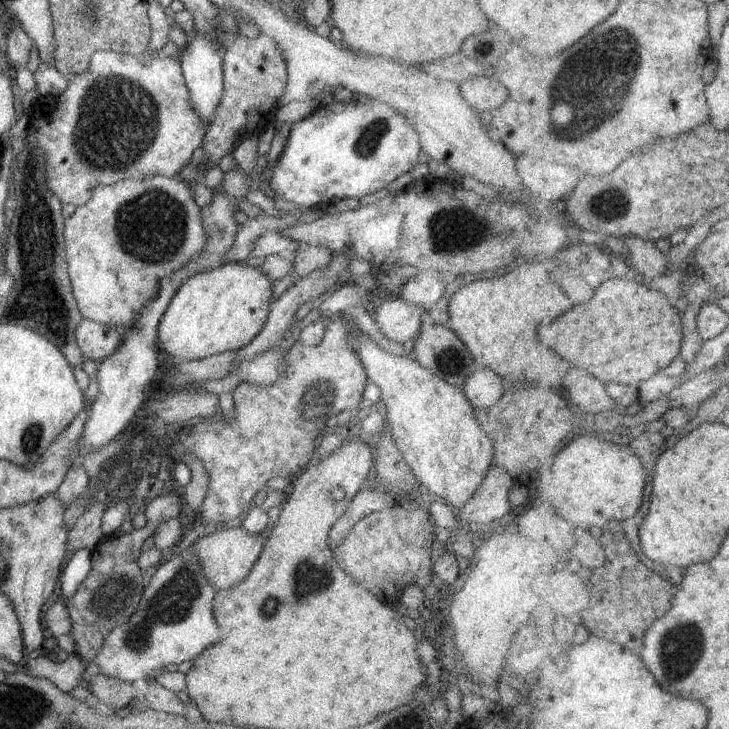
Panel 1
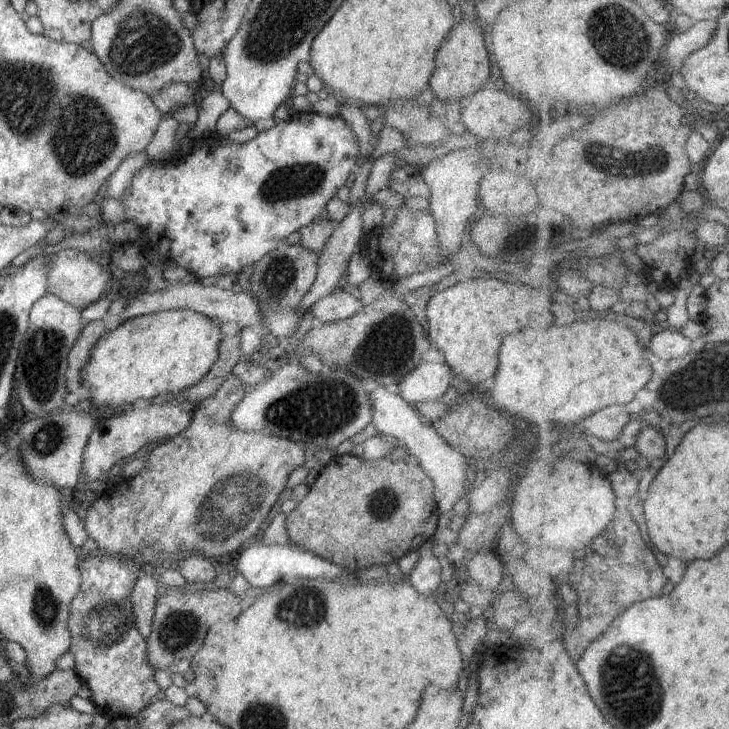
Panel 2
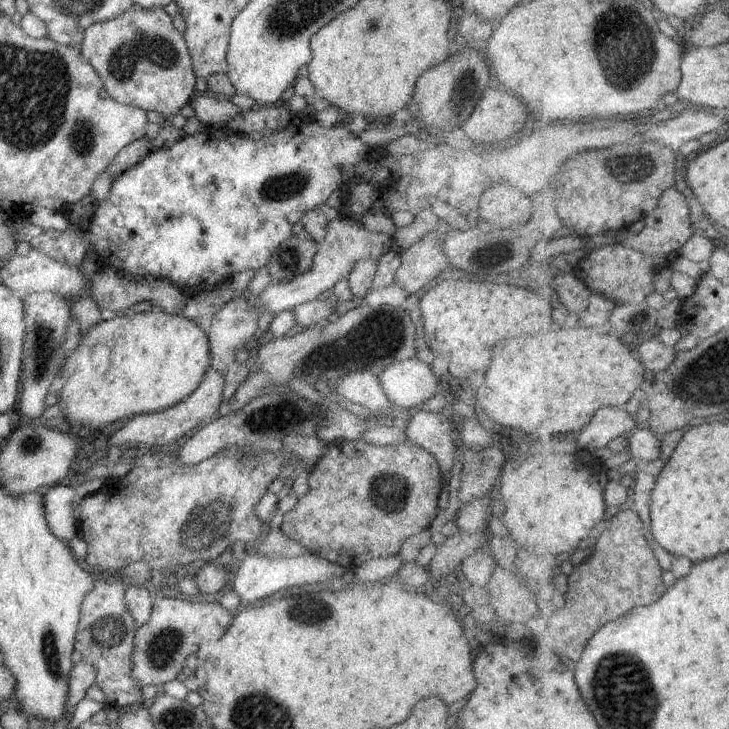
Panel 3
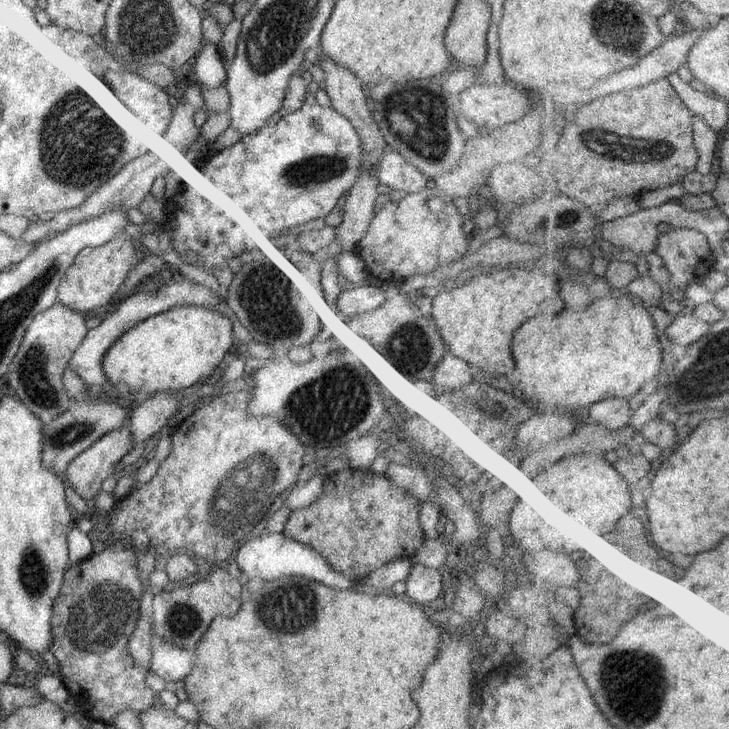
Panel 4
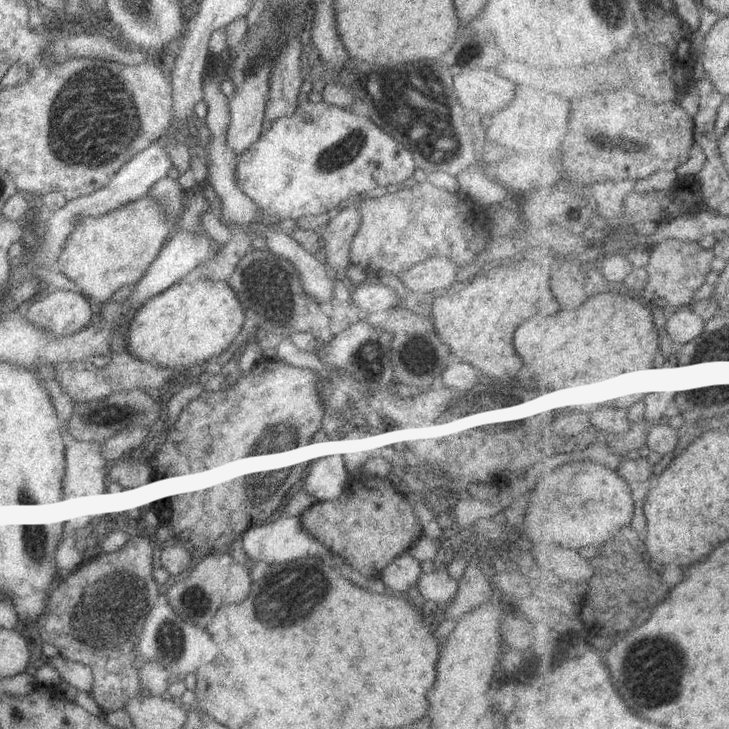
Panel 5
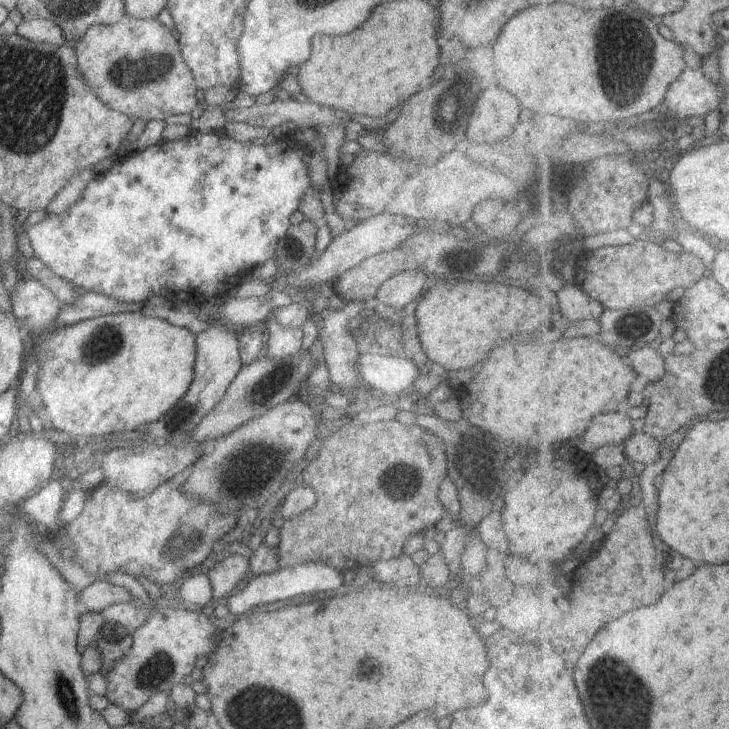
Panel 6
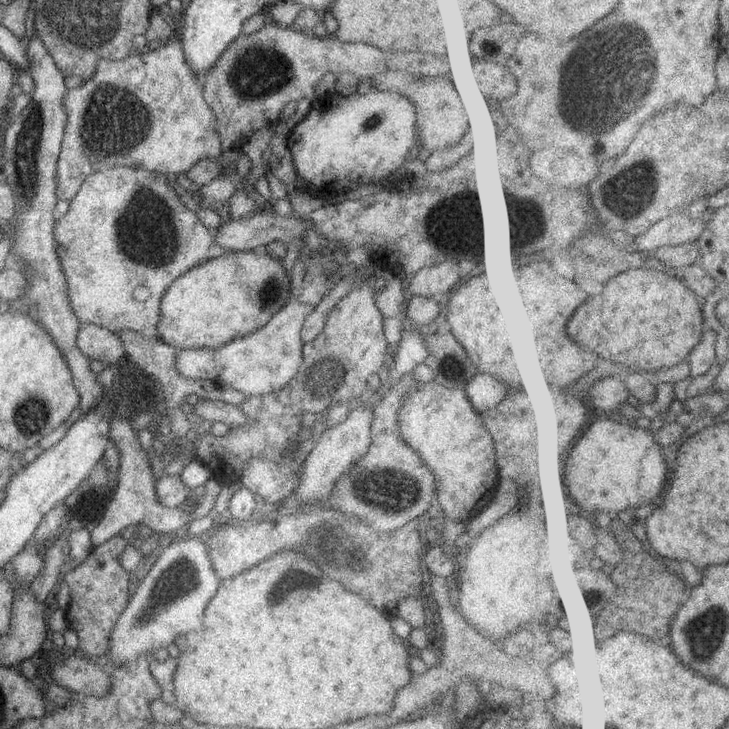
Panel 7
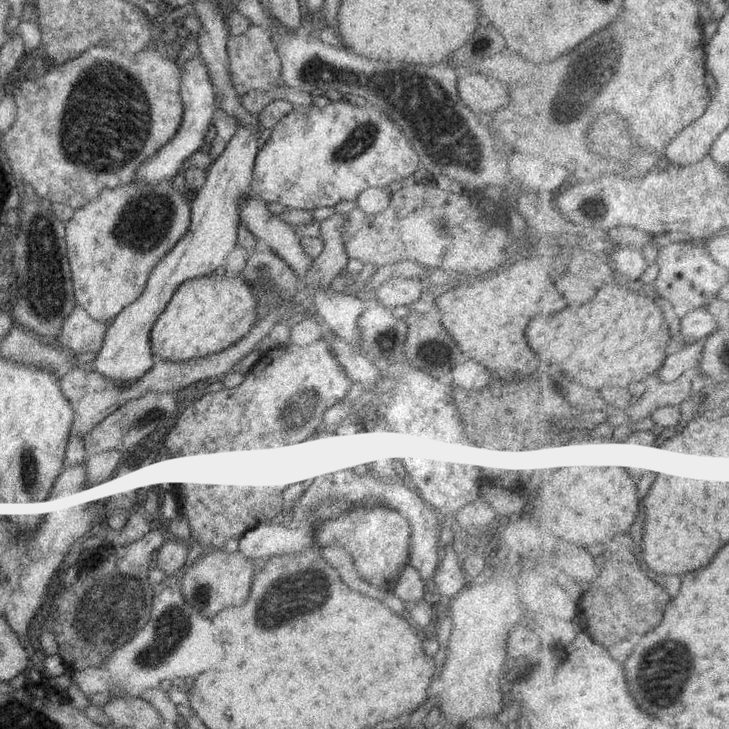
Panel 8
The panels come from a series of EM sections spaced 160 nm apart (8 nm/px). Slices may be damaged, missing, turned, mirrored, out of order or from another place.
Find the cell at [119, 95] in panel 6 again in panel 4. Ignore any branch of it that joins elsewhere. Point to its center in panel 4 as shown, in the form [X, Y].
[149, 21]

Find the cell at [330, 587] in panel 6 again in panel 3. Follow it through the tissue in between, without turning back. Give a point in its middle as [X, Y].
[257, 577]

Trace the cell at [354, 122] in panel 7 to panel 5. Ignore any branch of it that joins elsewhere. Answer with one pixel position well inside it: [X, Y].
[305, 163]

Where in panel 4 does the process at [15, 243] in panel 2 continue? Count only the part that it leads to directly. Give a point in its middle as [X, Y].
[132, 183]

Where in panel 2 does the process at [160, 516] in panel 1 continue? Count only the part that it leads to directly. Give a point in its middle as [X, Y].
[110, 655]

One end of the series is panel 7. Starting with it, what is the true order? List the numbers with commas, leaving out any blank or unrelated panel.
7, 1, 8, 5, 4, 2, 3, 6

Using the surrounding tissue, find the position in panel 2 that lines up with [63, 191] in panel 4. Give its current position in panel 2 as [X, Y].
[68, 185]

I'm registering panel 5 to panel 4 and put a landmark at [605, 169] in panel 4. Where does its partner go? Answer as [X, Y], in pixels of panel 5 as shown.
[597, 167]

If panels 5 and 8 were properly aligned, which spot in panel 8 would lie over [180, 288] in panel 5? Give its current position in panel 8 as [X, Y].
[182, 294]

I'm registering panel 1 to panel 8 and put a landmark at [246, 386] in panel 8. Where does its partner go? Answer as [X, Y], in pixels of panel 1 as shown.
[247, 398]

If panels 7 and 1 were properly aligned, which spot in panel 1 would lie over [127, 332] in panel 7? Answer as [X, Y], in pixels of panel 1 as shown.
[138, 330]

